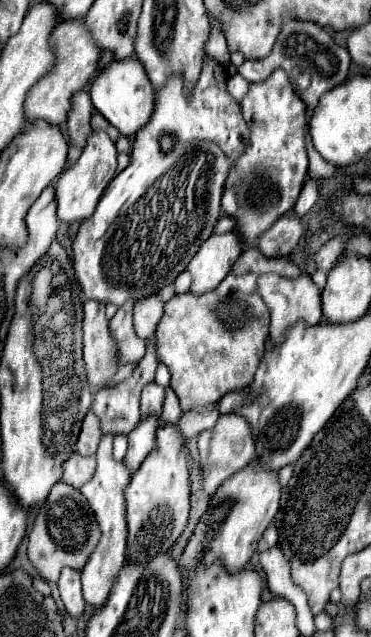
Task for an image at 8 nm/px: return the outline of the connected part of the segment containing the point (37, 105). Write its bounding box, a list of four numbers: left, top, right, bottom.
[24,19,100,125]

